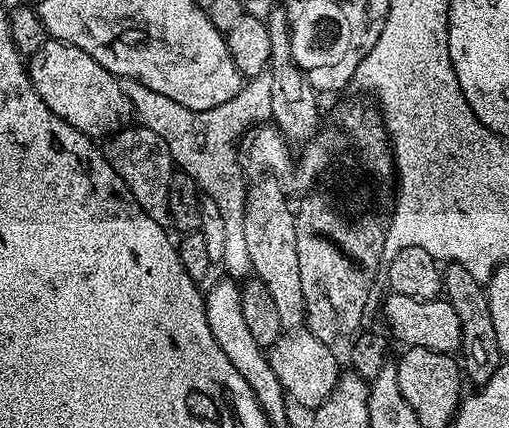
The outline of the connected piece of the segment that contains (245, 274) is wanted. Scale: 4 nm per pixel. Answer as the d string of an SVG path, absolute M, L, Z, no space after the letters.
M268 72L242 84L235 99L219 107L211 107L211 111L191 111L187 107L179 107L175 99L167 99L167 95L159 95L159 91L151 91L151 87L143 87L143 83L138 81L125 81L124 86L127 99L131 99L133 104L136 120L144 128L159 135L163 143L167 143L174 166L180 172L191 175L202 194L215 199L215 204L219 206L225 225L225 245L220 262L226 269L224 272L233 279L248 278L253 273L253 268L243 232L247 180L245 181L244 175L241 174L237 144L240 143L241 136L243 141L246 134L258 123L270 120L271 79Z

